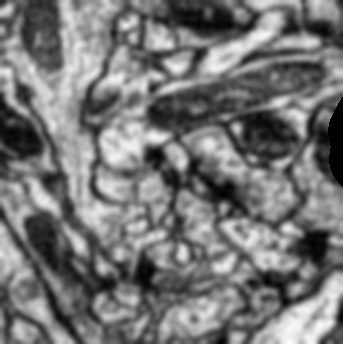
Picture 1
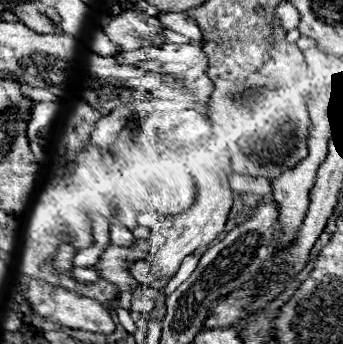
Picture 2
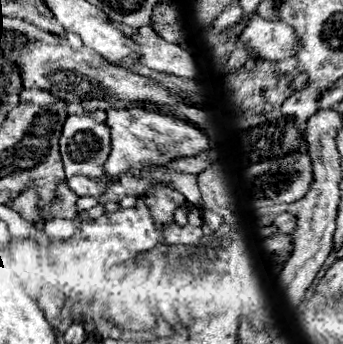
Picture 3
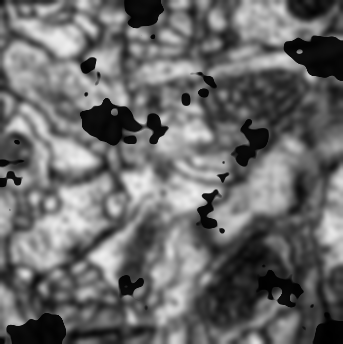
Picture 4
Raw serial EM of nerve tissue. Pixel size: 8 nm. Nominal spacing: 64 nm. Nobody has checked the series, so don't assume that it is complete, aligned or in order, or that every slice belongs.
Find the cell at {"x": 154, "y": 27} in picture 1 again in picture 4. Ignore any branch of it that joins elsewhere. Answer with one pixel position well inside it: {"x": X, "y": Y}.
{"x": 104, "y": 59}

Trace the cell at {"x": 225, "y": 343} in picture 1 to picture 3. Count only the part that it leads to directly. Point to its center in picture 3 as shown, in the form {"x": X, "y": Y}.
{"x": 74, "y": 335}

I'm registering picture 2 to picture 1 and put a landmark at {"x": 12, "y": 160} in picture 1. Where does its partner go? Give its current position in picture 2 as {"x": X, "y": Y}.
{"x": 278, "y": 177}

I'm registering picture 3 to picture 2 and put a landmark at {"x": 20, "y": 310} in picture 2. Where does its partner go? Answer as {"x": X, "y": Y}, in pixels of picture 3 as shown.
{"x": 85, "y": 327}

